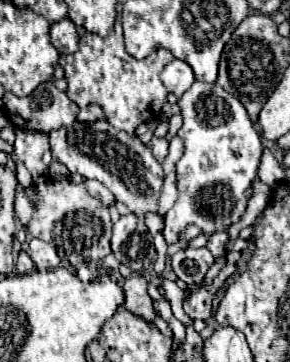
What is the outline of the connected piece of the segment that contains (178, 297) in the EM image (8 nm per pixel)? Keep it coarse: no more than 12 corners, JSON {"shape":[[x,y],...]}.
{"shape":[[161,276],[161,286],[171,302],[175,318],[183,324],[193,320],[183,310],[183,294],[173,280]]}

